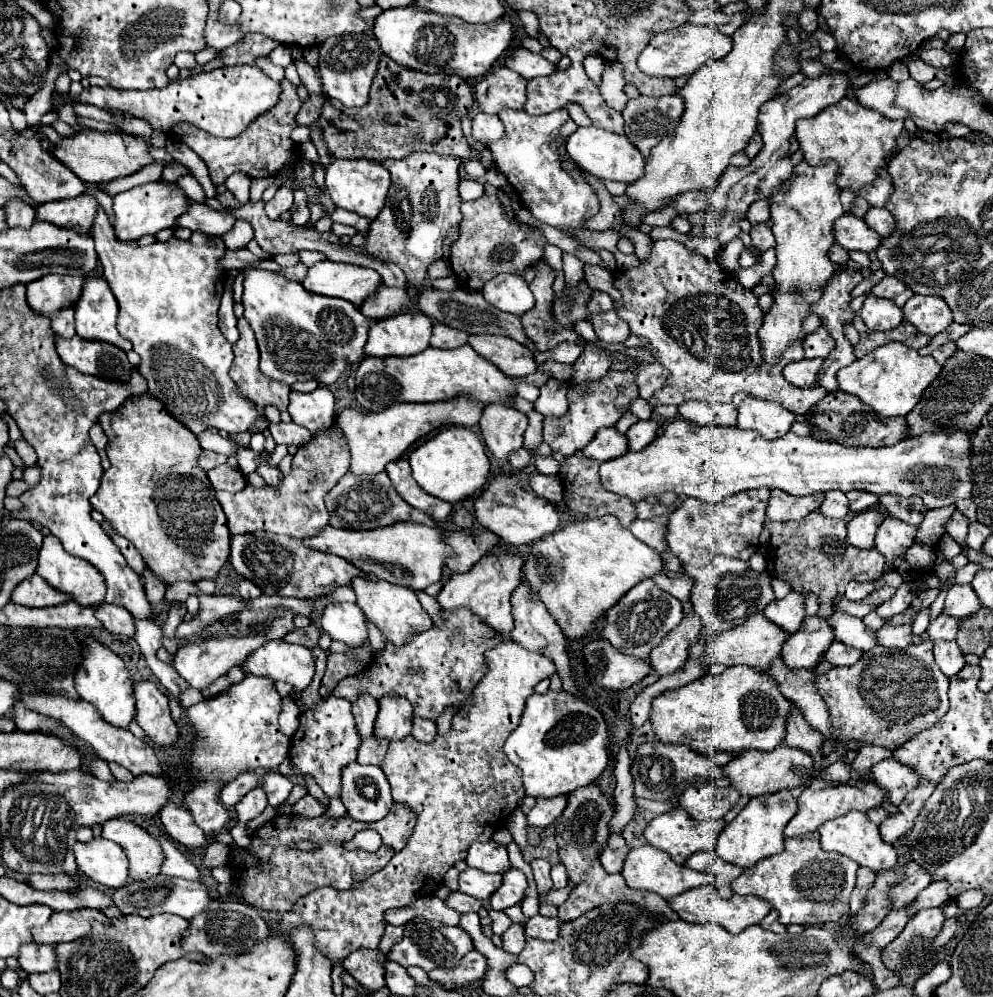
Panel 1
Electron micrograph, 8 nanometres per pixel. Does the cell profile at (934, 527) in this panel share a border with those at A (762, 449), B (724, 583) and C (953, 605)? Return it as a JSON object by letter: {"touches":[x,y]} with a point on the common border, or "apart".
{"A":{"touches":[942,506]},"B":"apart","C":"apart"}

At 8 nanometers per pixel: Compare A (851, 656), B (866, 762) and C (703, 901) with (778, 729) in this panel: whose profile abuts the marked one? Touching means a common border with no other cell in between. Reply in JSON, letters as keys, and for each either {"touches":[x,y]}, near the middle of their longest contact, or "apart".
{"A":"apart","B":"apart","C":"apart"}

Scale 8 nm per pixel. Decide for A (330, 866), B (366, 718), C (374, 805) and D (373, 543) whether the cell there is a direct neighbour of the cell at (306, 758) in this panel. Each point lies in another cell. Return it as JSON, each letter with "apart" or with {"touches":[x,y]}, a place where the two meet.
{"A":"apart","B":{"touches":[355,721]},"C":{"touches":[340,775]},"D":"apart"}

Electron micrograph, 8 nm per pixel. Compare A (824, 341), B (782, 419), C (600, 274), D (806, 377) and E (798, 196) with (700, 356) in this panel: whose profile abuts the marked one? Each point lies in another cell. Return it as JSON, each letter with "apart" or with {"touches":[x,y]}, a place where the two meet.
{"A":{"touches":[803,348]},"B":{"touches":[773,401]},"C":{"touches":[618,289]},"D":{"touches":[788,381]},"E":{"touches":[761,346]}}

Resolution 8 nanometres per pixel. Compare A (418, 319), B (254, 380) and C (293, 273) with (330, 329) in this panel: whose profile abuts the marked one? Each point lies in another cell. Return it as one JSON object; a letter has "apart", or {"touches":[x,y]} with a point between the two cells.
{"A":{"touches":[367,339]},"B":{"touches":[259,355]},"C":{"touches":[290,279]}}

